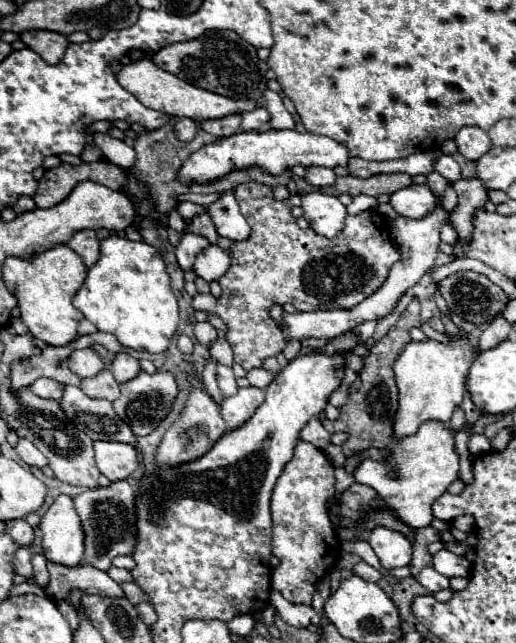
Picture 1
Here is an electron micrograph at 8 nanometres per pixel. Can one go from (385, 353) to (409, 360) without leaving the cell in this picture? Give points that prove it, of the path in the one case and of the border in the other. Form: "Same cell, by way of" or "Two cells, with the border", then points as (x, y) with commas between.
Two cells, with the border (392, 438), (392, 423), (398, 406), (398, 388), (393, 366), (397, 358), (403, 353), (405, 346), (412, 341)

